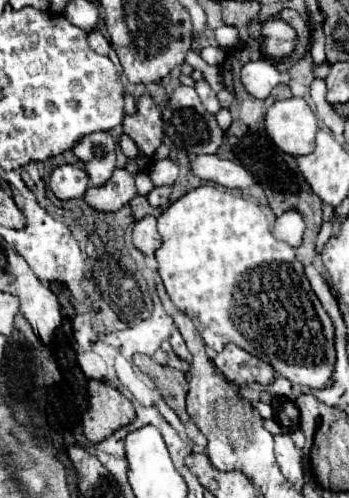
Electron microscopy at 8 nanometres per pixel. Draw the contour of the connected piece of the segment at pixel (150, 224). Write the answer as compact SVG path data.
M147 215L133 225L133 245L147 257L153 257L161 247L161 235L157 231L157 219Z

